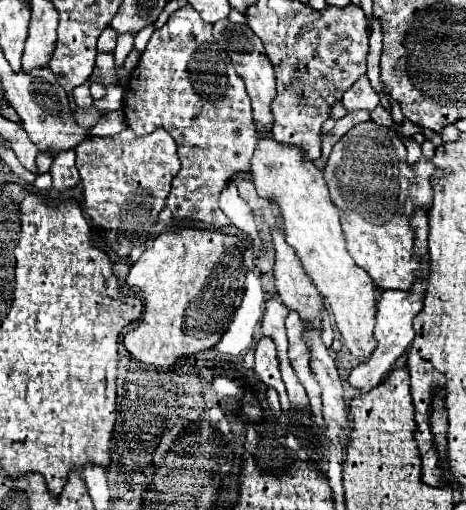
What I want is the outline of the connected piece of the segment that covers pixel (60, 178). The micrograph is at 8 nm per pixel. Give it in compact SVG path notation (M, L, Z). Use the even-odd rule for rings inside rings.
M62 150L62 154L56 154L52 168L50 168L54 188L56 190L66 190L72 188L80 182L78 170L76 170L76 154L74 150Z

